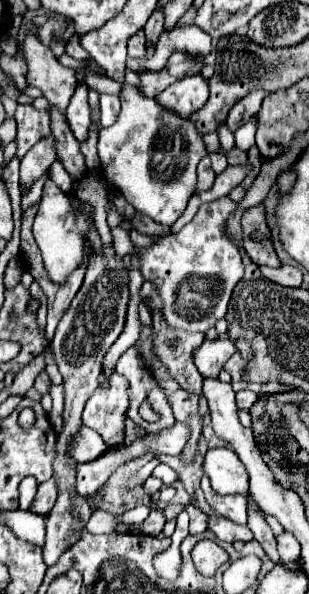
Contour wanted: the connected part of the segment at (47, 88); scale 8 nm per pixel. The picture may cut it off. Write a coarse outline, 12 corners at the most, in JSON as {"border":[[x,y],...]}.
{"border":[[37,35],[21,49],[27,83],[65,115],[77,87],[63,67]]}

